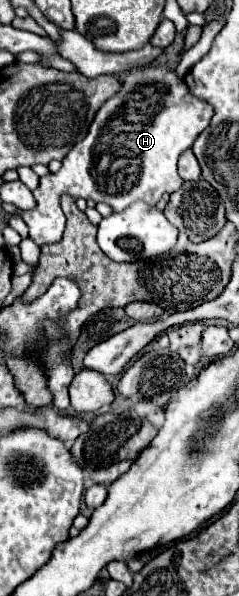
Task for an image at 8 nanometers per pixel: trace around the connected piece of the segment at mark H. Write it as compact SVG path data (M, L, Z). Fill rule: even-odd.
M146 66L128 72L118 94L100 106L86 138L62 160L62 168L40 178L40 186L32 192L36 208L20 214L30 228L30 238L38 246L62 240L62 194L74 200L92 198L94 202L106 202L114 212L136 200L156 206L166 192L172 194L182 186L184 180L176 170L178 158L186 148L192 148L194 140L210 124L212 112L214 108L208 102L192 98L186 82L178 78L174 68Z

